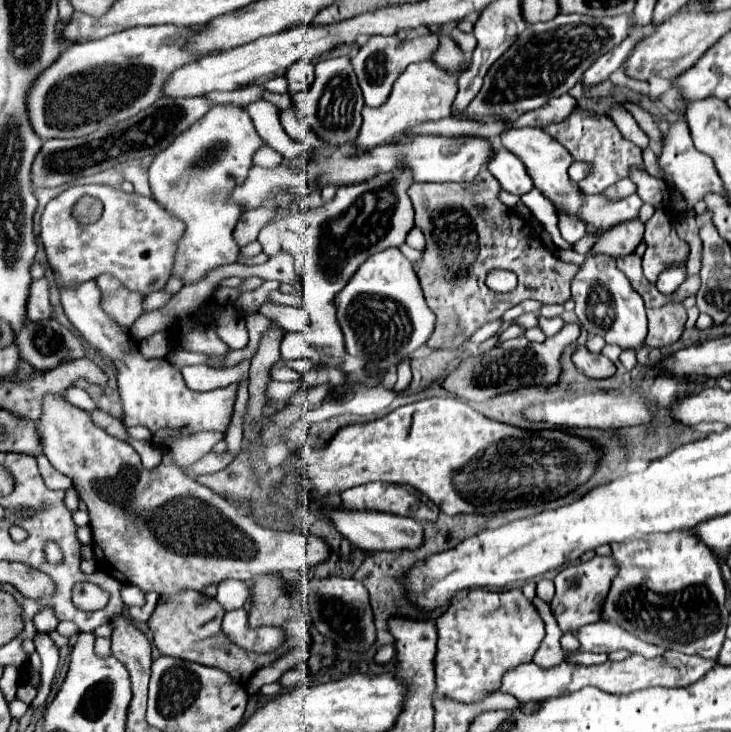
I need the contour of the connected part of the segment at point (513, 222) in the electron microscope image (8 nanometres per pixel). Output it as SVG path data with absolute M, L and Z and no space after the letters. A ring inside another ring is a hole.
M483 171L483 177L487 177L487 179L481 179L481 187L477 187L477 189L473 189L475 185L467 185L467 183L465 185L463 183L459 183L459 185L457 183L413 183L407 191L407 195L413 203L413 209L415 209L415 225L425 233L425 239L427 239L427 249L423 253L423 261L415 263L415 271L421 279L425 301L437 317L435 331L431 333L431 337L427 341L427 345L433 349L459 347L479 327L483 327L485 323L489 323L493 319L499 319L507 309L519 305L525 299L537 299L541 303L563 305L571 297L569 283L575 277L575 273L579 271L577 265L561 261L549 247L543 245L539 235L535 235L531 231L531 225L527 225L527 221L521 215L517 215L513 209L505 207L499 201L501 187L489 171ZM475 203L483 203L485 209L479 211L479 207L475 207ZM495 267L517 273L519 285L515 291L493 293L487 289L485 277L487 277L489 269L495 269Z

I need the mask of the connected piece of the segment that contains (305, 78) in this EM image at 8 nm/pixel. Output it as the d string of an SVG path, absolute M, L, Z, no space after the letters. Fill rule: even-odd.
M301 59L299 63L293 63L287 69L285 79L289 83L289 93L291 95L295 95L299 91L305 91L313 83L313 63L307 63L307 59Z

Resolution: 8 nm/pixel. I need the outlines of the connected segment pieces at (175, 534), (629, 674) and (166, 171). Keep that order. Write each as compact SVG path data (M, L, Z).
M45 397L43 415L37 421L37 431L43 455L59 473L73 481L79 499L83 499L87 505L93 533L93 553L99 571L109 573L121 583L137 585L143 593L155 591L159 595L173 595L181 589L203 591L205 587L217 585L223 579L249 581L263 573L303 571L331 557L331 547L323 537L261 527L251 517L233 507L225 497L185 475L177 465L161 463L151 471L143 469L139 455L127 441L111 437L91 421L87 411L69 405L61 397Z
M667 651L663 657L655 657L655 659L643 659L639 655L631 655L623 661L607 661L603 665L561 663L551 669L541 669L535 663L521 663L519 667L513 667L511 671L507 671L507 675L503 675L503 683L499 685L499 691L493 691L493 693L507 693L507 695L513 695L519 703L527 703L527 699L541 701L555 695L567 695L567 693L579 691L585 685L599 687L601 691L607 691L607 693L631 693L637 689L653 687L653 685L687 687L699 681L713 665L715 661L709 661L703 657L691 657L691 655L683 655L675 651Z
M223 103L213 109L191 129L179 135L163 149L149 167L149 185L155 201L185 223L185 233L177 245L173 275L185 283L201 279L209 269L235 263L239 245L231 233L241 217L241 209L227 203L231 187L245 181L253 153L263 145L245 107Z

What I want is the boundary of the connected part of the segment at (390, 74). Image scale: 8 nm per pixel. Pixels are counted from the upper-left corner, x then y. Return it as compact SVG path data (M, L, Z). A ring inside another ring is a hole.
M429 33L425 37L419 37L417 41L401 41L397 35L373 35L365 45L359 47L357 55L351 59L359 85L363 89L363 97L365 97L365 105L369 107L379 107L387 101L391 87L395 83L395 79L405 71L405 67L413 61L427 61L431 59L431 51L435 51L435 47L439 47L439 35L437 33Z

